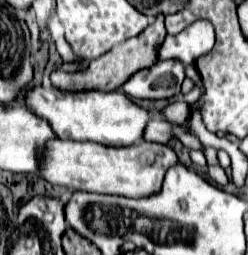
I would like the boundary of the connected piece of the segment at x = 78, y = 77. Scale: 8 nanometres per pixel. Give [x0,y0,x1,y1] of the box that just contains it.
[50,16,166,92]

